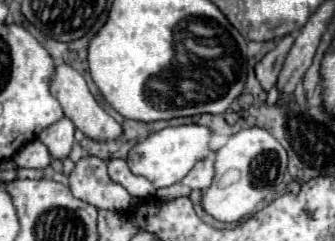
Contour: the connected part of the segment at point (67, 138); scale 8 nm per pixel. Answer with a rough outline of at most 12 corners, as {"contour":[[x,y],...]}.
{"contour":[[58,119],[40,133],[52,157],[66,157],[74,145],[74,123]]}

